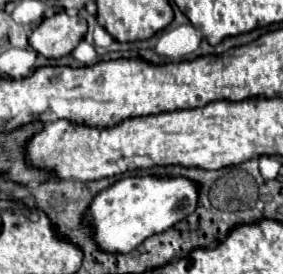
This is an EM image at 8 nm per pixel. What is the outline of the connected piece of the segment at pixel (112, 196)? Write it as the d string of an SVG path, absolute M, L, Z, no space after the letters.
M128 176L102 190L90 204L86 218L94 224L94 238L106 252L130 252L146 238L170 230L198 206L198 182L182 176Z

